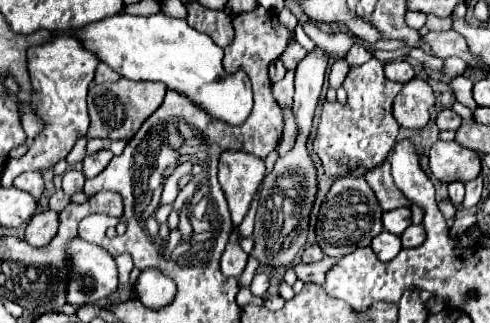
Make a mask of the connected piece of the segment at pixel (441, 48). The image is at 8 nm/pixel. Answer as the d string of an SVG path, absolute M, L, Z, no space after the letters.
M447 30L447 32L427 32L423 36L423 42L433 50L433 56L439 58L449 58L449 56L459 56L463 58L469 66L473 66L473 58L469 54L467 42L461 34L457 34L455 30Z

